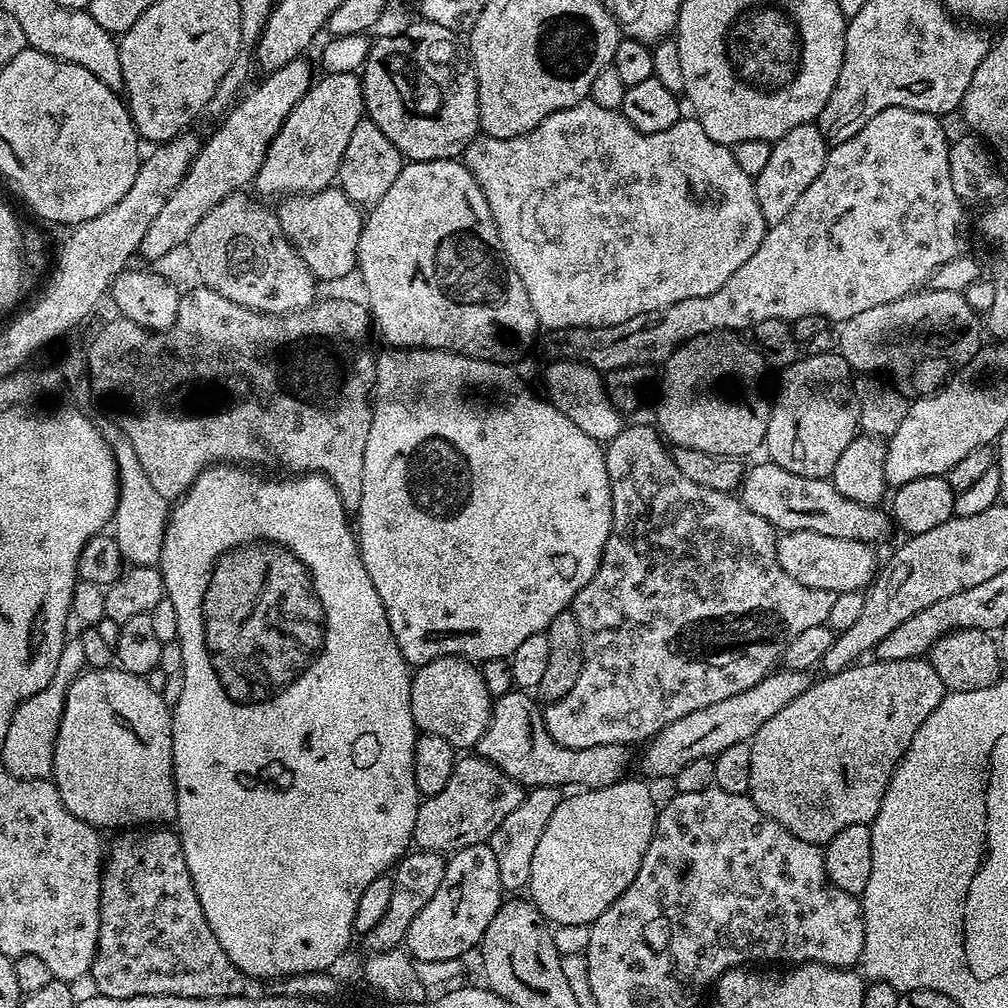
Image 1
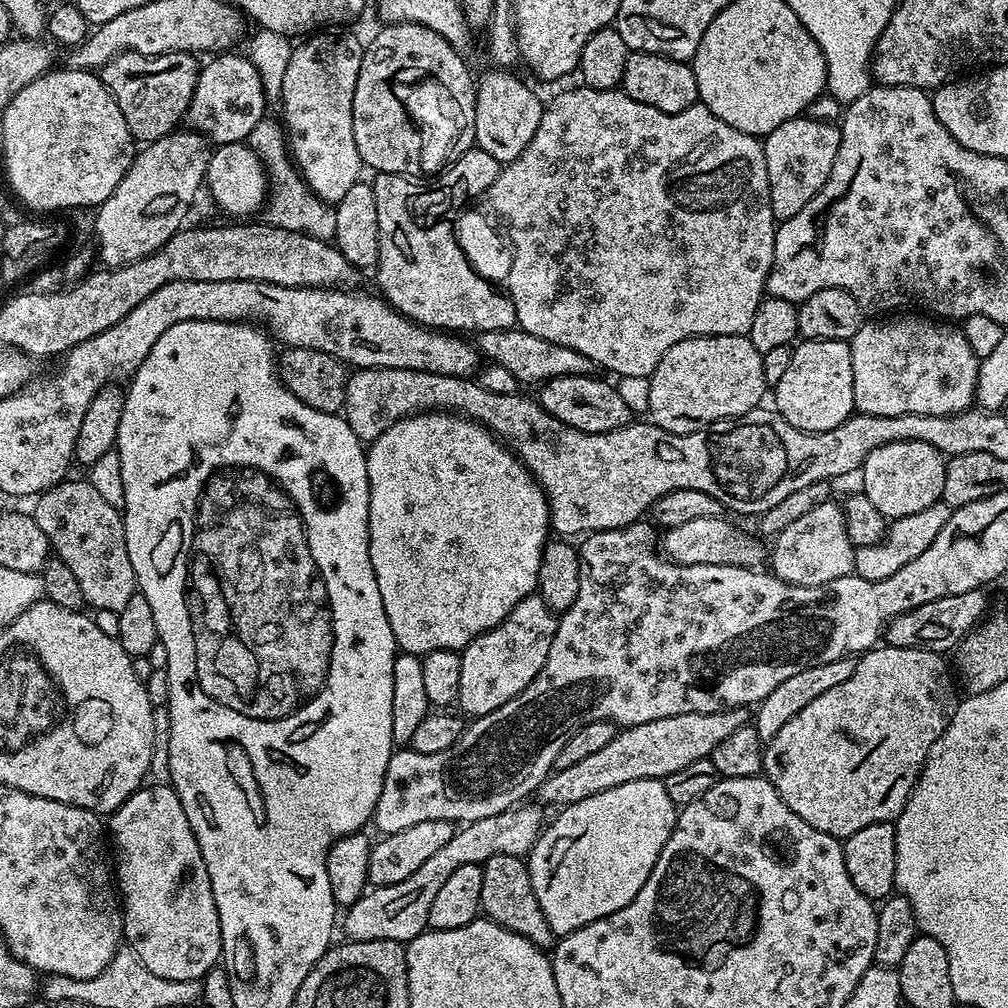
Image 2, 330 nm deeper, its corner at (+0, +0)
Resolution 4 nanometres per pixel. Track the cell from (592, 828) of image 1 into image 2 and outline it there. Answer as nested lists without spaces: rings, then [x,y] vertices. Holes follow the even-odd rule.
[[[635,780],[634,782],[622,782],[622,786],[614,786],[614,790],[602,790],[602,794],[590,794],[590,798],[582,798],[582,802],[563,805],[557,812],[560,813],[553,820],[551,817],[550,823],[536,839],[535,846],[526,857],[526,863],[530,882],[534,886],[534,894],[538,894],[538,906],[542,906],[542,914],[546,914],[546,922],[550,922],[552,933],[561,937],[574,930],[582,930],[582,926],[590,926],[590,922],[598,922],[602,918],[622,910],[638,894],[638,890],[642,890],[642,886],[646,886],[646,878],[650,878],[650,874],[658,862],[658,854],[662,850],[662,846],[666,846],[666,838],[670,838],[676,825],[678,805],[670,798],[670,794],[666,794],[663,780]]]

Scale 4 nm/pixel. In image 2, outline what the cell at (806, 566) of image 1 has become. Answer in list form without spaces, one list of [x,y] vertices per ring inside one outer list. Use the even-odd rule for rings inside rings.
[[[723,515],[695,518],[682,526],[667,529],[662,536],[662,552],[674,564],[698,566],[699,564],[725,564],[739,568],[759,569],[766,560],[766,544],[759,535],[751,536],[740,528],[735,528]]]

